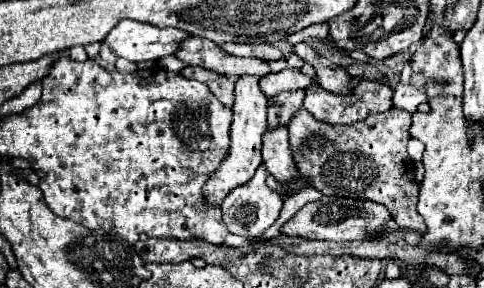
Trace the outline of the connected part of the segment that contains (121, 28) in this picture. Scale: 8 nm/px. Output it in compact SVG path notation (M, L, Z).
M133 19L119 21L103 43L117 55L133 63L157 61L161 57L175 53L175 43L187 39L185 31L163 31L151 27L149 23L135 23Z

